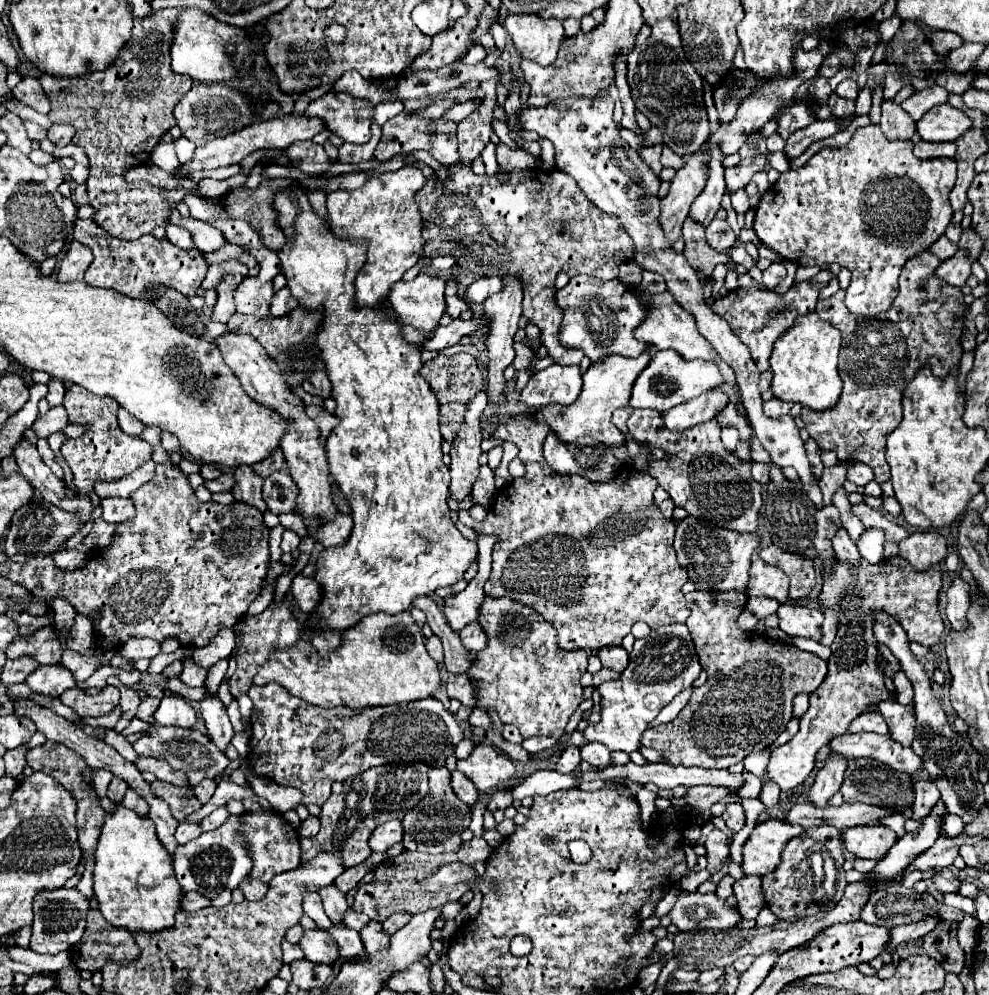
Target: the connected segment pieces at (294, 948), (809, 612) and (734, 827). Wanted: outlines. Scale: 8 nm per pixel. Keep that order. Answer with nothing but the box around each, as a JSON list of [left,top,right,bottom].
[[282,938,304,964],[778,604,824,640],[724,804,744,832]]

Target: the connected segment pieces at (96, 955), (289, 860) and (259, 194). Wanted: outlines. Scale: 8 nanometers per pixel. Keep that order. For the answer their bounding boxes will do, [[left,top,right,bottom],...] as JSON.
[[70,910,140,972],[240,810,300,882],[224,178,290,250]]

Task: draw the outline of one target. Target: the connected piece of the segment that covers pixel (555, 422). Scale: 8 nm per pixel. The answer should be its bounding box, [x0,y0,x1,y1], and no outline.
[536,350,652,446]

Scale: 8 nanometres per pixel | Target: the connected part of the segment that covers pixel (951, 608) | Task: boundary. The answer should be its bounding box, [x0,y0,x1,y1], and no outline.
[946,578,970,630]

